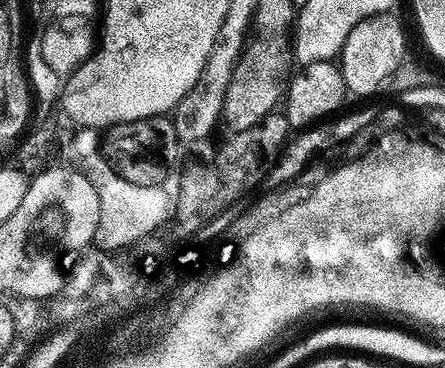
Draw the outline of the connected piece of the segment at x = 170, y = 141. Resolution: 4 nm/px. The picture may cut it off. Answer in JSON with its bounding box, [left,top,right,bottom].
[102,116,182,186]

